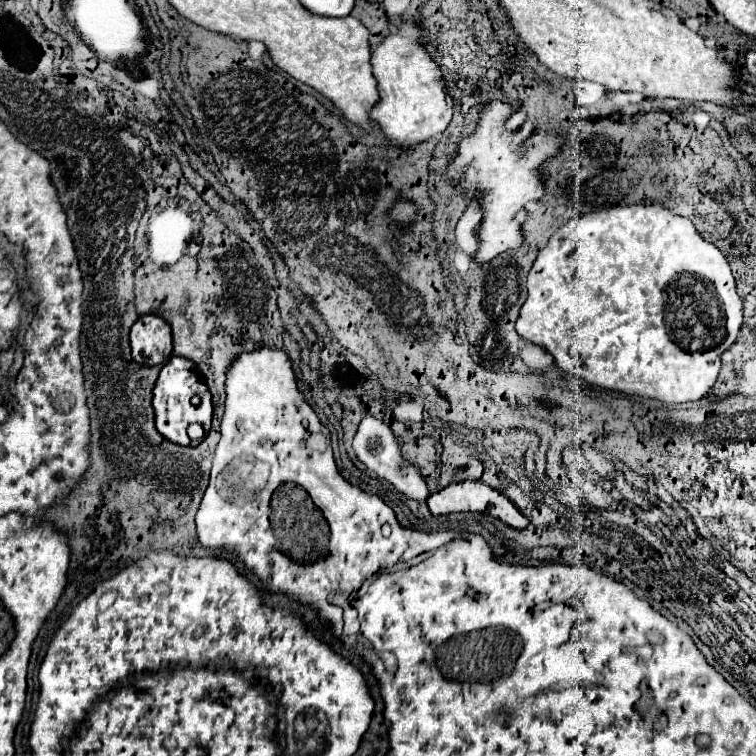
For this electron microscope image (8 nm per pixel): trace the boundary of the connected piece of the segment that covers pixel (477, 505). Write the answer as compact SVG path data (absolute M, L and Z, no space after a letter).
M461 481L461 483L447 485L445 489L429 495L427 505L433 515L459 513L459 511L491 511L493 517L505 521L507 525L511 525L515 529L525 529L529 525L529 519L517 509L517 505L513 505L513 501L509 501L503 493L497 493L497 489L489 489L489 485L485 485L481 481Z

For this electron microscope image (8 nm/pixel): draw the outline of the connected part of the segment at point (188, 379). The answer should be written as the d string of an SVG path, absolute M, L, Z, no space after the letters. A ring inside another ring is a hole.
M169 357L169 361L163 365L159 379L153 389L153 409L155 409L155 425L157 431L169 439L171 443L177 445L193 445L193 441L187 435L189 423L201 423L205 431L211 427L211 417L213 417L213 405L211 405L211 393L193 361L185 357ZM201 395L201 405L195 407L191 405L191 397Z

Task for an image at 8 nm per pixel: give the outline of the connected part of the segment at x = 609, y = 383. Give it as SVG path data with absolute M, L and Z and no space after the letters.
M629 205L629 207L611 207L597 213L587 213L573 217L561 225L539 251L529 275L527 275L527 301L521 307L517 319L517 333L531 341L543 345L555 359L555 365L571 375L585 379L589 385L611 389L617 393L639 395L645 399L657 399L661 403L687 403L705 397L717 381L721 369L721 355L735 343L735 337L743 323L743 305L735 291L735 279L729 267L727 257L705 237L701 237L691 225L691 219L681 217L661 205Z

